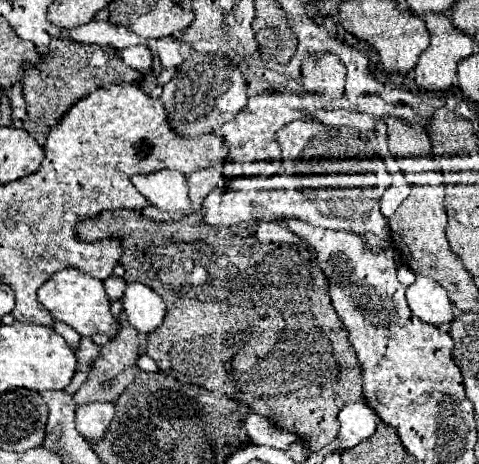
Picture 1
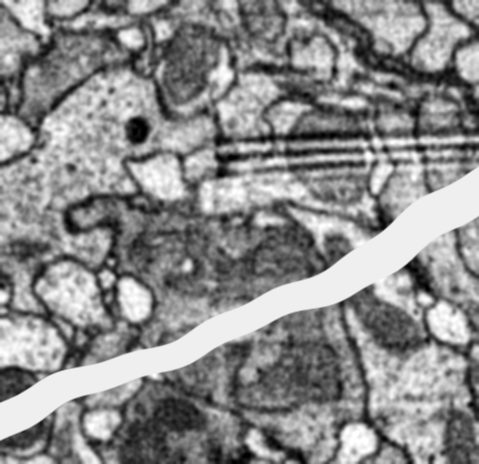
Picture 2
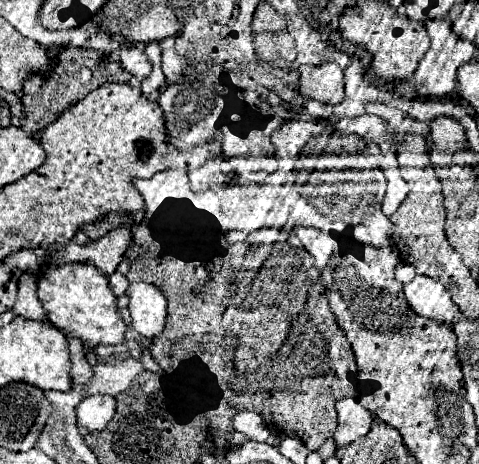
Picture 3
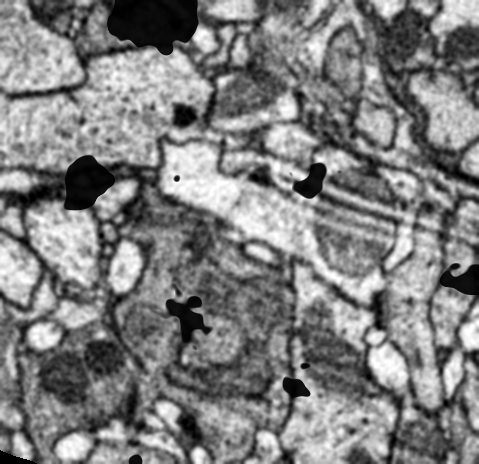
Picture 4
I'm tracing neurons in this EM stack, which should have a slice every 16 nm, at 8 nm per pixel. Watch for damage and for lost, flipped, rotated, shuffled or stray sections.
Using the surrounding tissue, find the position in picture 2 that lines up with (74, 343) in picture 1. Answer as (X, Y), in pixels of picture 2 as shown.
(68, 332)

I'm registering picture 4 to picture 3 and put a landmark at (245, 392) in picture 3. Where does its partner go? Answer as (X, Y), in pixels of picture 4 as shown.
(178, 384)

